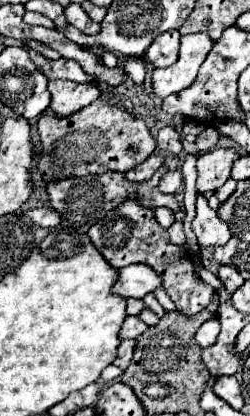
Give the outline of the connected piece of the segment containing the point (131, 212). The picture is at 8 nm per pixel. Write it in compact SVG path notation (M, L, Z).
M131 197L125 203L121 203L105 219L95 223L87 231L87 235L91 237L93 245L101 251L101 255L107 259L107 263L113 265L115 269L127 267L131 263L145 263L145 265L153 267L163 277L163 287L165 287L167 295L171 297L171 301L177 305L177 311L183 311L185 315L195 315L211 303L213 289L195 277L193 263L191 263L185 247L173 245L169 241L167 229L163 229L157 223L155 213L151 209L139 205L137 199Z

